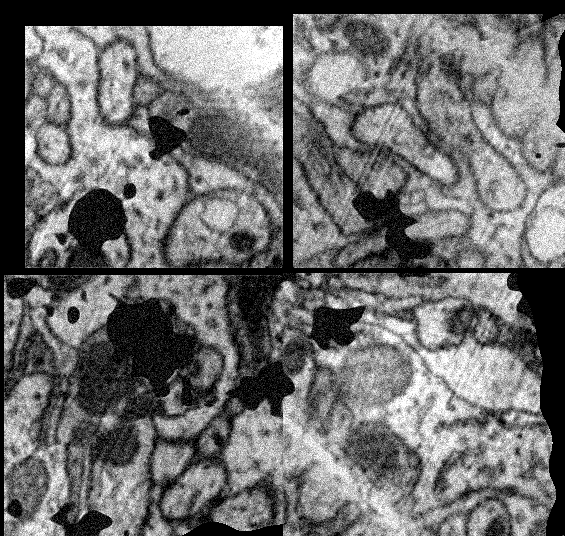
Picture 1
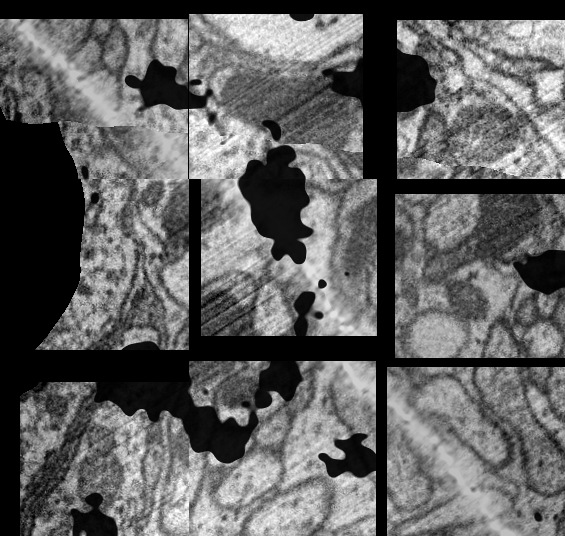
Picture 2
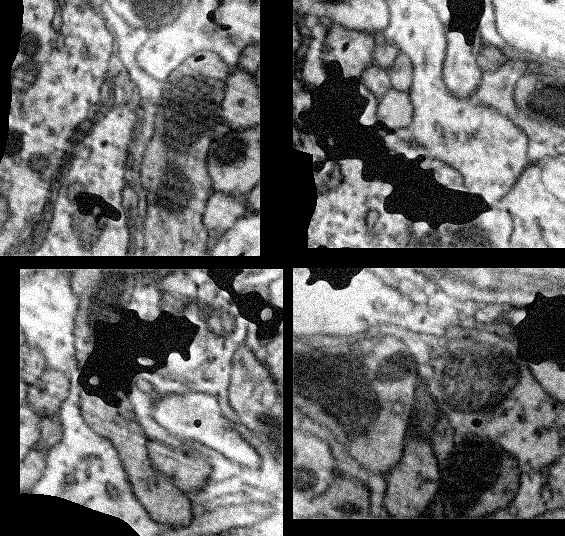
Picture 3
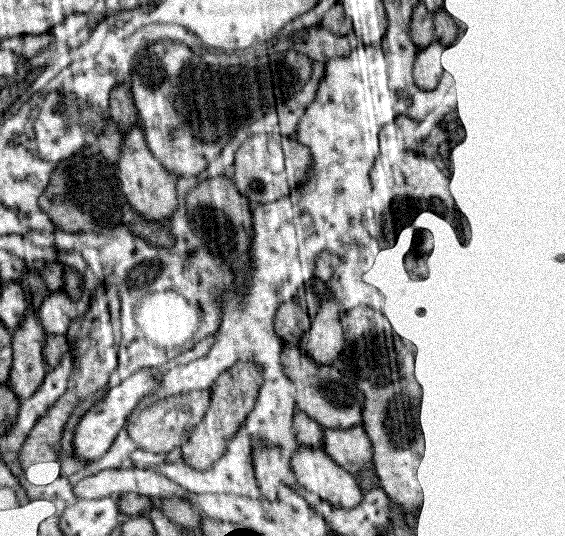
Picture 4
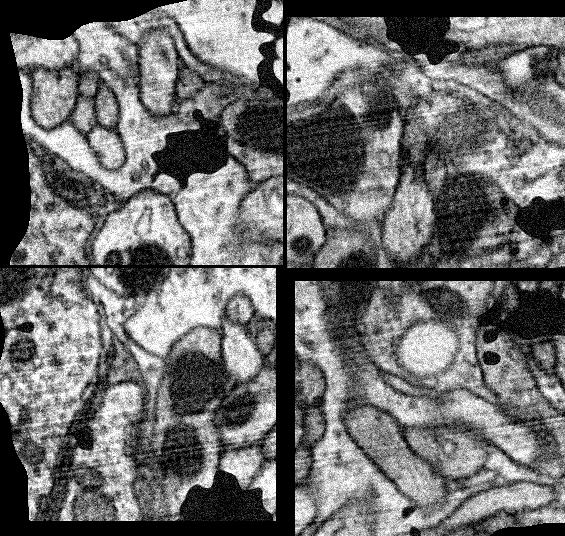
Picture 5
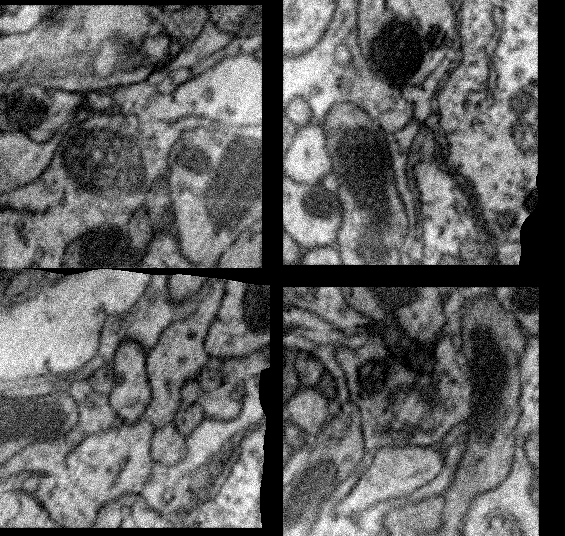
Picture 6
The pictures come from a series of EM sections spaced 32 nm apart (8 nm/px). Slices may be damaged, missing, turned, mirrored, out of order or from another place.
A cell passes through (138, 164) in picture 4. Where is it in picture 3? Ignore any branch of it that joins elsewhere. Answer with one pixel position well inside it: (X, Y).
(412, 485)

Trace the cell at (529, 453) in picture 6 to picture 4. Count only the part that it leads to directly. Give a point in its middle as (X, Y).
(291, 322)

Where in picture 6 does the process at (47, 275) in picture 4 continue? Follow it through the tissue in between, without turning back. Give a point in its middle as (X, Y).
(308, 370)

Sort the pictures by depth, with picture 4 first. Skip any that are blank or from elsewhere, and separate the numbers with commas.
4, 5, 2, 1, 3, 6

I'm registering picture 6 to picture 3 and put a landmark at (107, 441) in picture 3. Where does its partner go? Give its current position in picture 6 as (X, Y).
(482, 497)

